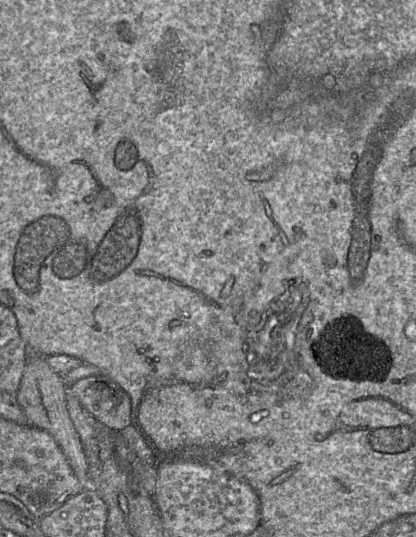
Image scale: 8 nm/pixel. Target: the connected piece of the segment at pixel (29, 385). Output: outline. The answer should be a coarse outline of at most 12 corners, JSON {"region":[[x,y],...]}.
{"region":[[27,355],[16,399],[53,436],[80,481],[89,466],[69,416],[67,385]]}

